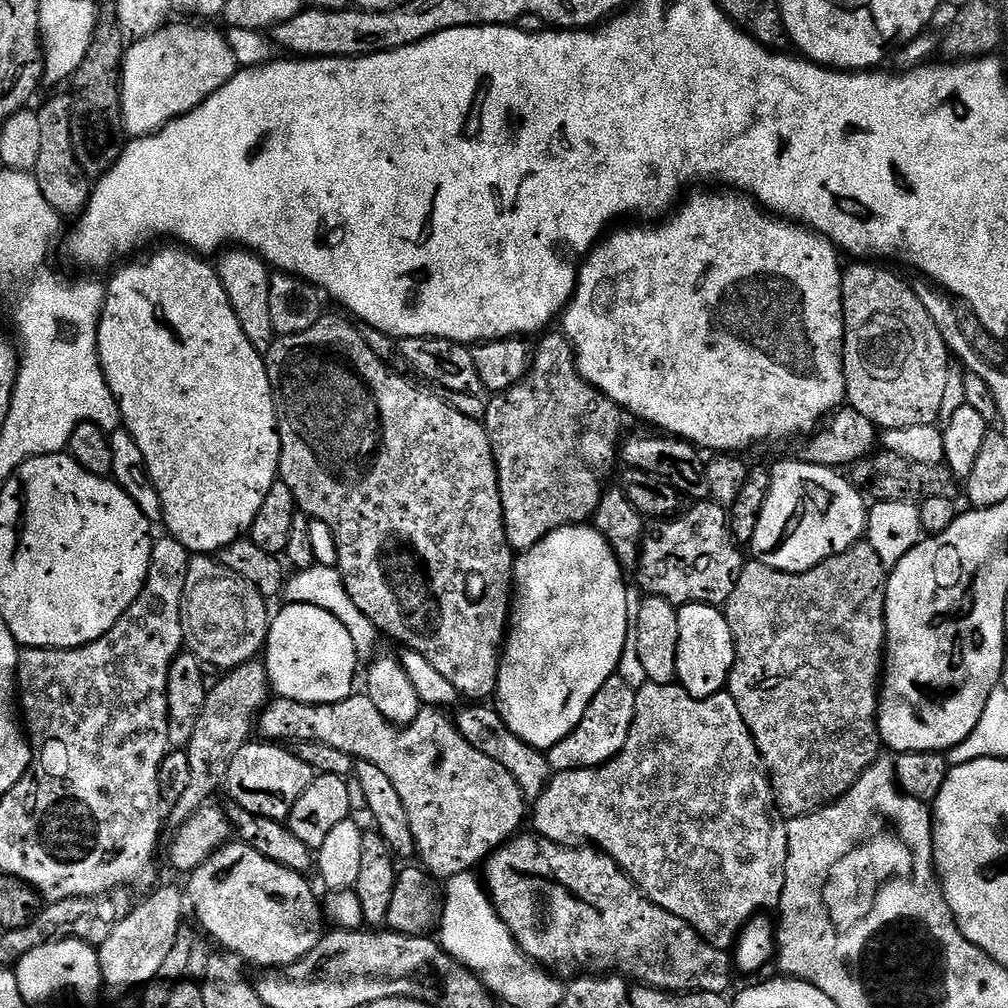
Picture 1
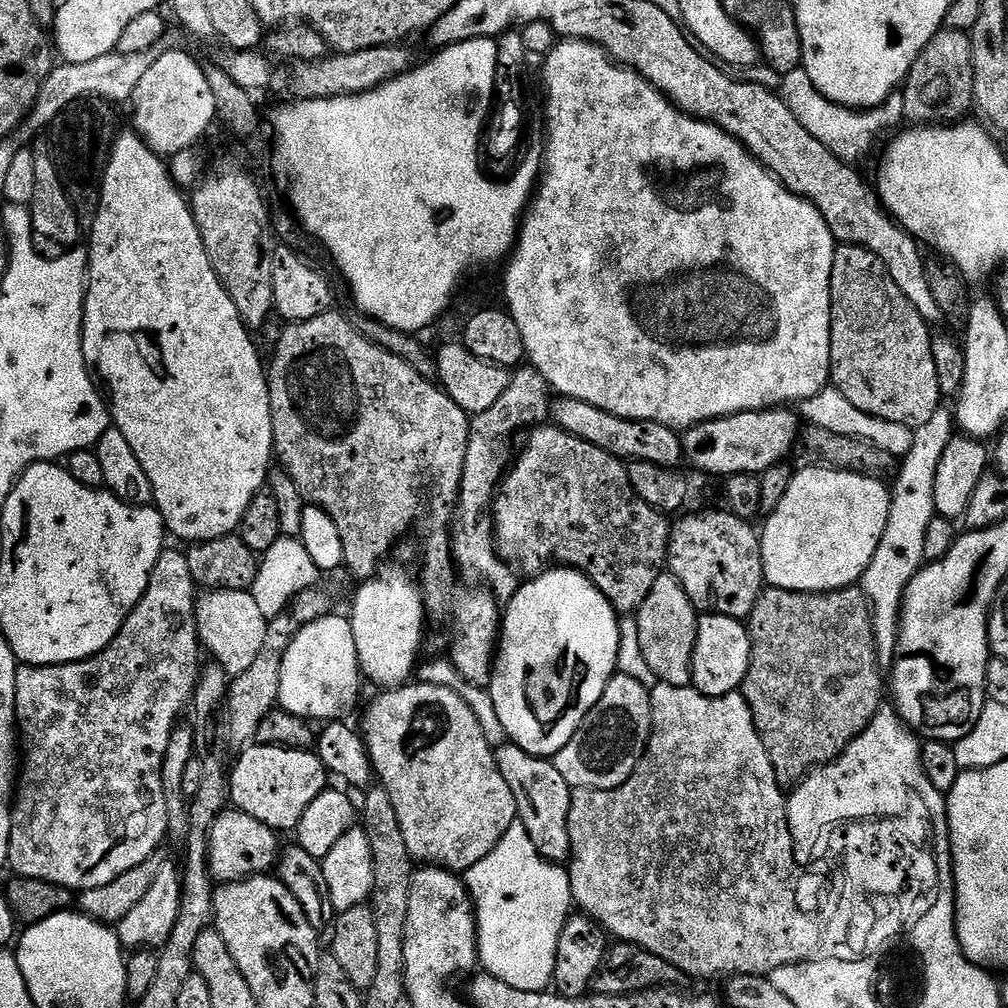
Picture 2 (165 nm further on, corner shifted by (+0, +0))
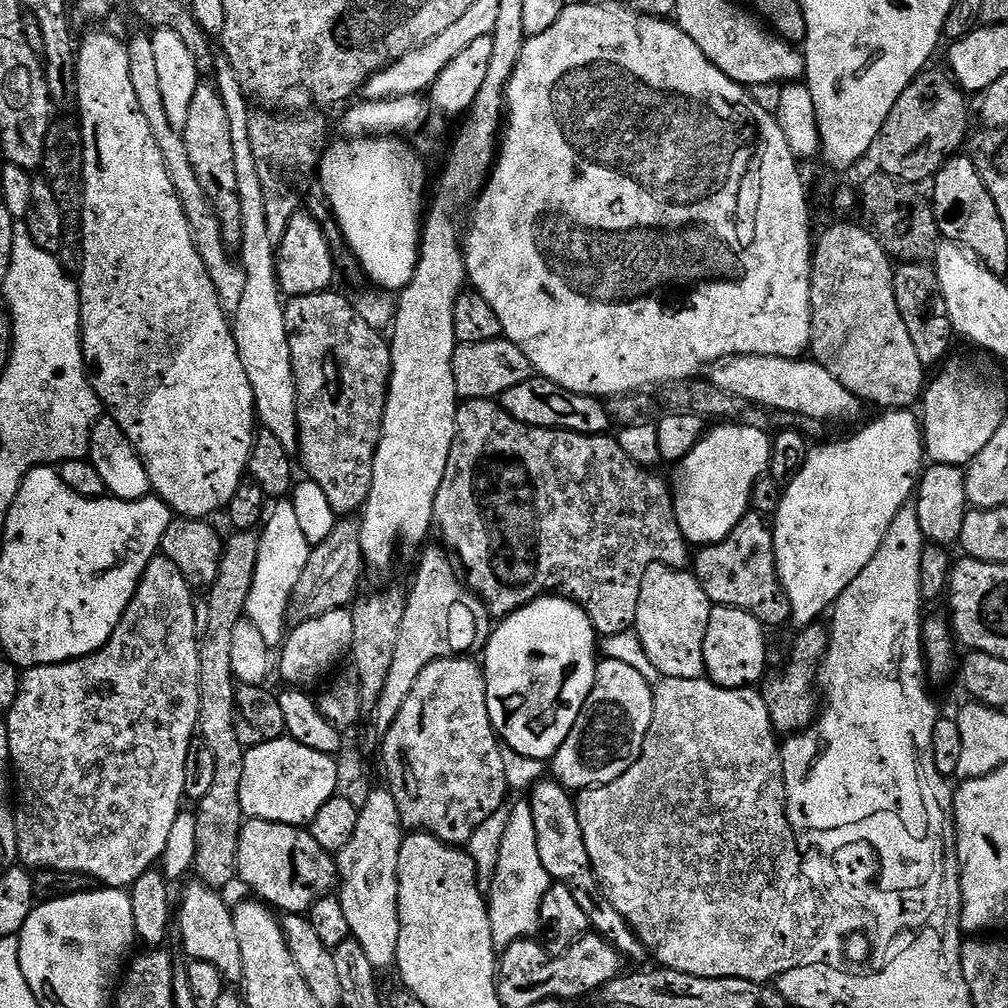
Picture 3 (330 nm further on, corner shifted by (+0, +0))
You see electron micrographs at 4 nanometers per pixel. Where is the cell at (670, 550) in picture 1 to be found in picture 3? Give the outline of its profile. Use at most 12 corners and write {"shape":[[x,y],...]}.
{"shape":[[744,516],[701,547],[694,575],[713,605],[789,623],[772,528]]}

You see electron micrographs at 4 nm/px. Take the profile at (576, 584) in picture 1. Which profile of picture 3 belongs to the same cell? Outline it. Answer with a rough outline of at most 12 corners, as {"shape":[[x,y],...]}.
{"shape":[[550,594],[482,653],[497,737],[551,761],[582,714],[596,627]]}

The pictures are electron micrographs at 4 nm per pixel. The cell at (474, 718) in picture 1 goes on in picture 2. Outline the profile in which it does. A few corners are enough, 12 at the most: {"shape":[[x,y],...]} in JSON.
{"shape":[[495,749],[518,823],[542,858],[572,854],[574,790],[551,759]]}

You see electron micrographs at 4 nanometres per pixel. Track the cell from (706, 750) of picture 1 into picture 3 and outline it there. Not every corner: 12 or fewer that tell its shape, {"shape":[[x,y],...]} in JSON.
{"shape":[[665,676],[638,762],[575,797],[659,967],[813,959],[755,687]]}

